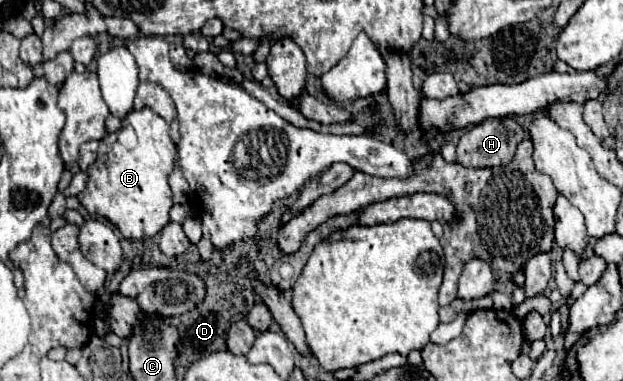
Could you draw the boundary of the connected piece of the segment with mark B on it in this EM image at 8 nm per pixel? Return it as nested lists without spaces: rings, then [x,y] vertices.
[[[149,106],[127,114],[127,124],[135,128],[137,146],[127,150],[117,142],[117,132],[107,134],[99,142],[97,160],[87,168],[87,186],[77,198],[91,216],[107,218],[125,238],[153,238],[169,224],[173,202],[167,178],[175,168],[177,148],[169,136],[169,124]]]

